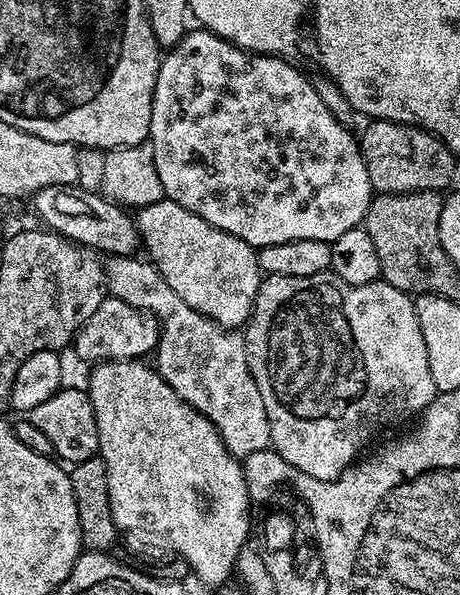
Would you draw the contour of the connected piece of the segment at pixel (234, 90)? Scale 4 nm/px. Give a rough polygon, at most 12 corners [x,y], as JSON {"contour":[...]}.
{"contour":[[192,28],[161,57],[164,198],[259,248],[374,191],[289,59]]}

